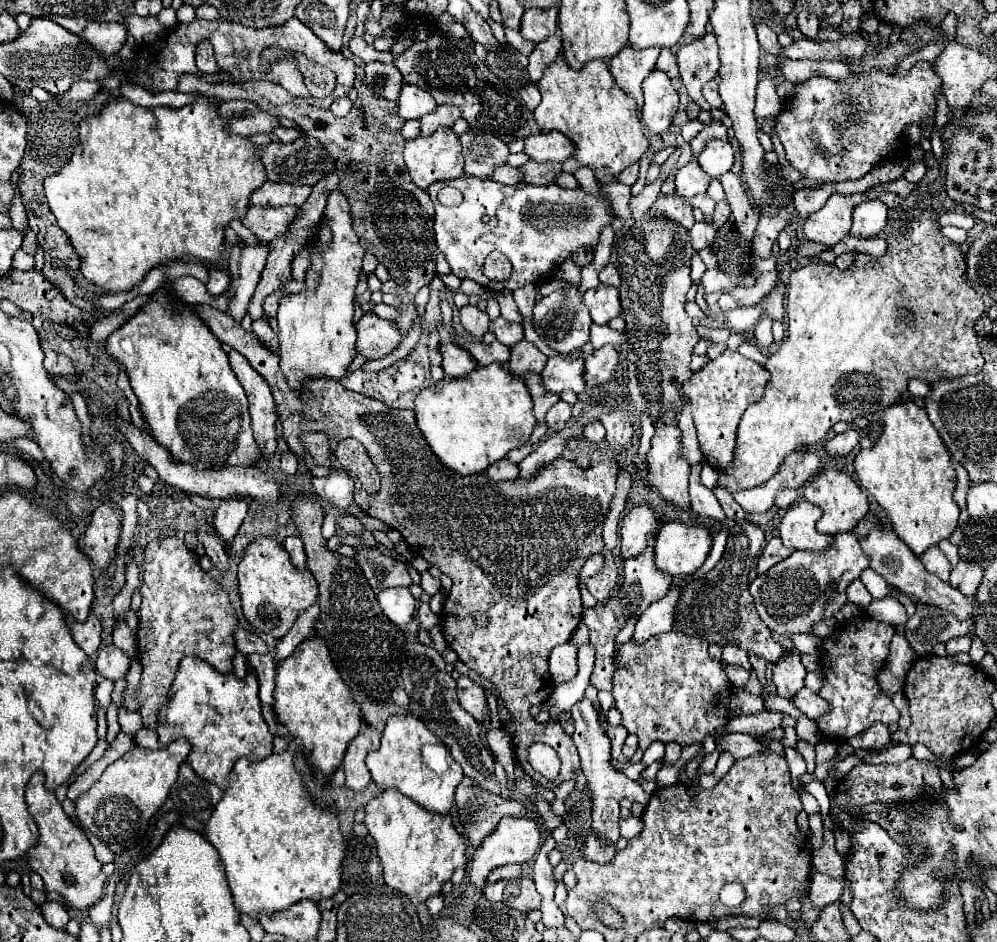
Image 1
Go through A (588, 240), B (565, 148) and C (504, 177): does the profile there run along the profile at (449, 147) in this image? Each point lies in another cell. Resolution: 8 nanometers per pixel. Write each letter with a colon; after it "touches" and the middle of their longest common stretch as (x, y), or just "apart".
A: touches (444, 180)
B: apart
C: apart

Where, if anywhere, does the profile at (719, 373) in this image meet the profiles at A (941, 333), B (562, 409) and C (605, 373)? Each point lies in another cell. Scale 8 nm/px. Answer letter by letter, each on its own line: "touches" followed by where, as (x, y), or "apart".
A: touches (741, 417)
B: apart
C: apart

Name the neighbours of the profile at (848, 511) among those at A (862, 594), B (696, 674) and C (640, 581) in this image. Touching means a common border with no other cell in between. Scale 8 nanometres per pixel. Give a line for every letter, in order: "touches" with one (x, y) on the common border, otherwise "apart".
A: apart
B: apart
C: apart

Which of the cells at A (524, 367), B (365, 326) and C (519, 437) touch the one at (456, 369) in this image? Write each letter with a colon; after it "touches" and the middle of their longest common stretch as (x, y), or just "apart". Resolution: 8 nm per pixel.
A: apart
B: apart
C: touches (465, 375)

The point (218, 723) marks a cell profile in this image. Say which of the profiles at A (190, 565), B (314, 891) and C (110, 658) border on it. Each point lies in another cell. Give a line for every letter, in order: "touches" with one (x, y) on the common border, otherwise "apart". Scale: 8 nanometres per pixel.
A: touches (175, 677)
B: touches (249, 760)
C: apart

